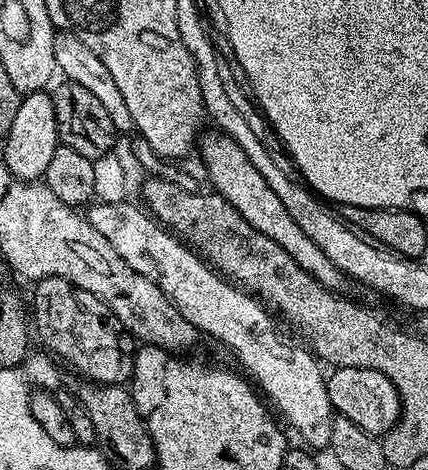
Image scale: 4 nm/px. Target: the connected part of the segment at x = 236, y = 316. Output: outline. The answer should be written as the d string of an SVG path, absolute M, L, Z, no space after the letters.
M127 200L120 202L100 201L93 204L86 213L88 222L94 227L94 231L98 231L106 238L106 243L110 243L110 247L114 247L114 251L118 251L118 255L122 255L122 259L126 259L126 263L130 263L130 267L134 267L134 271L138 271L138 275L146 275L146 279L153 281L197 331L214 337L221 341L226 348L232 349L233 355L252 372L253 378L251 377L251 380L259 386L263 396L271 402L274 409L274 404L276 404L277 410L275 409L275 412L281 418L284 416L288 420L289 426L287 425L287 428L289 430L292 428L305 441L301 442L309 450L327 450L331 443L334 410L330 403L325 374L323 372L320 374L321 362L303 344L300 344L301 346L291 345L276 330L276 325L272 322L273 314L251 292L237 287L231 280L221 276L205 258L193 252L179 236L169 232L165 226L161 225L151 213L145 211L139 204L137 204L138 206L128 204Z

